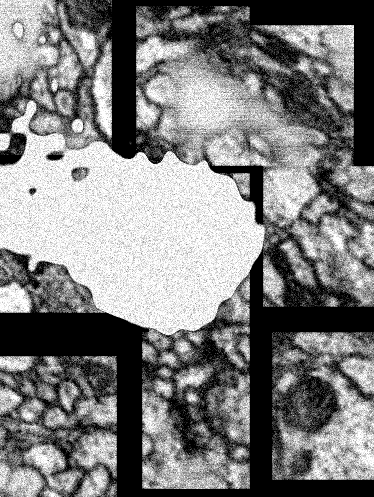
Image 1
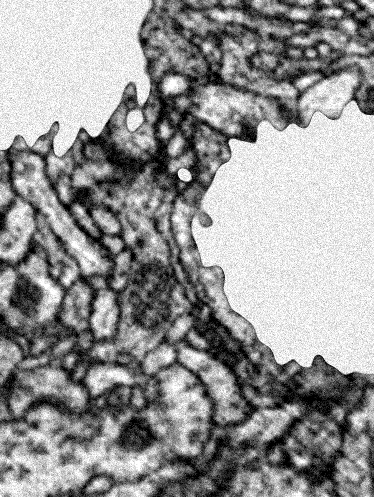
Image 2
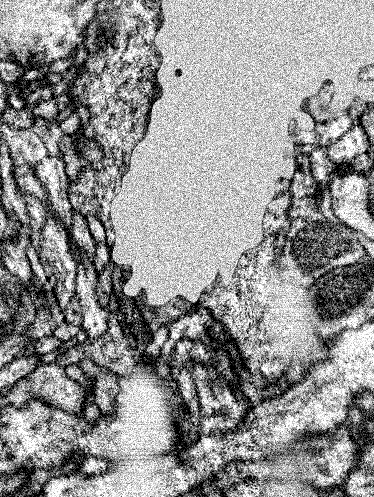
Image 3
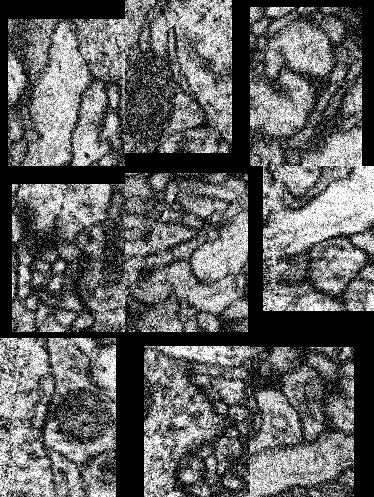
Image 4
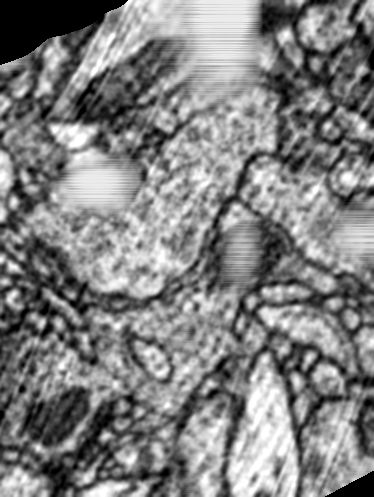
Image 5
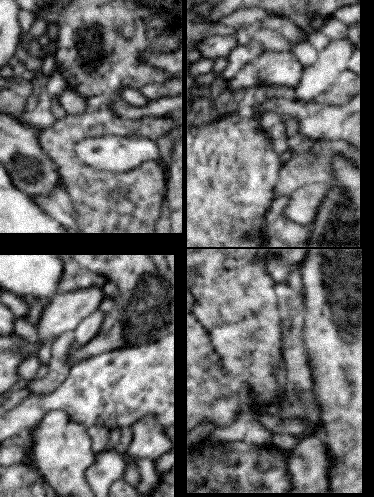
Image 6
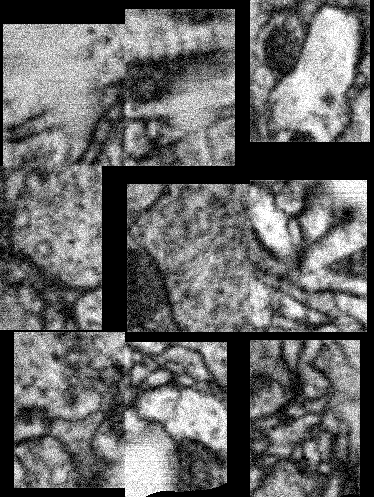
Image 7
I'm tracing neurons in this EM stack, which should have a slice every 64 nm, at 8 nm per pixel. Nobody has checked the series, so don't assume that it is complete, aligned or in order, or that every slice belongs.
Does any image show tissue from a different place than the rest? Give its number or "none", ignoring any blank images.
1

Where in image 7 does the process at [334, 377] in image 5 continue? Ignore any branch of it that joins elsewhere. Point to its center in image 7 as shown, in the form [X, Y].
[126, 424]

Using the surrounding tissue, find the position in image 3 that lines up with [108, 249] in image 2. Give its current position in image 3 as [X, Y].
[98, 254]

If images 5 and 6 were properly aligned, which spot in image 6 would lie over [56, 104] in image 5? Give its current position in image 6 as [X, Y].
[355, 201]

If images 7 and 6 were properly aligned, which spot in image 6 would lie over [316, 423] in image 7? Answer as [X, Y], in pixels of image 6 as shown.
[37, 92]

